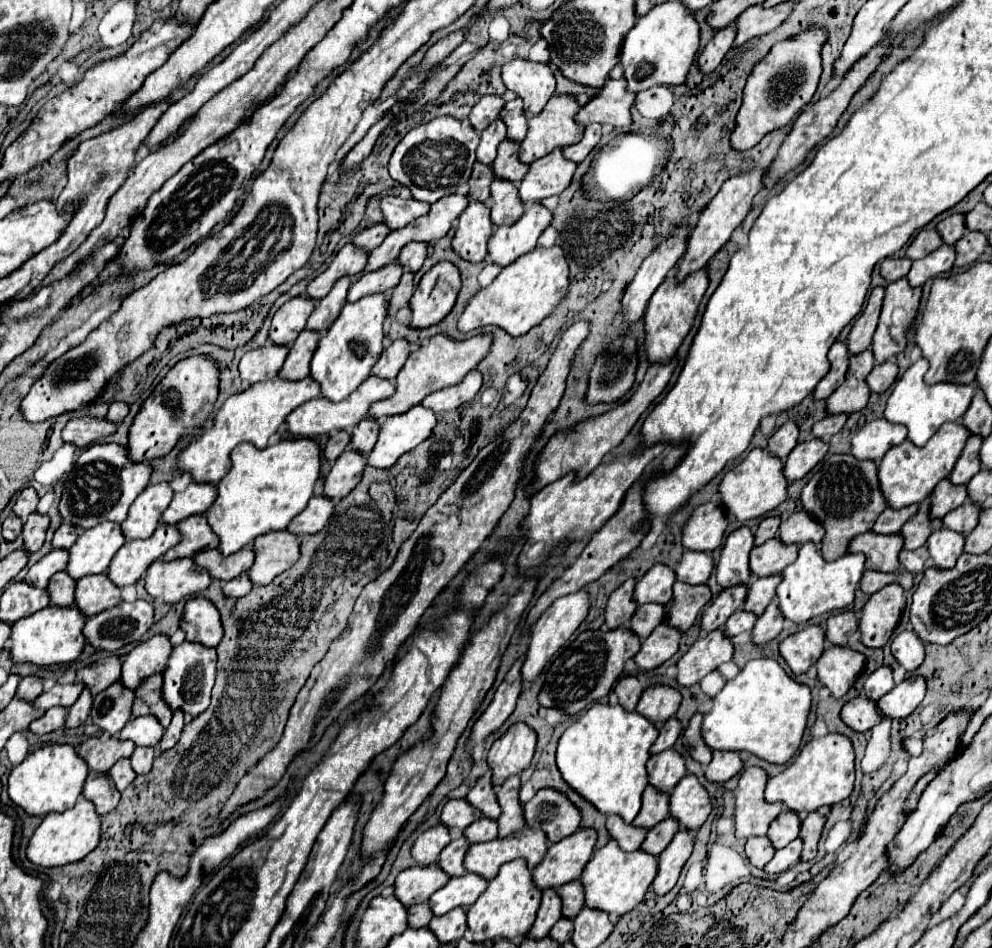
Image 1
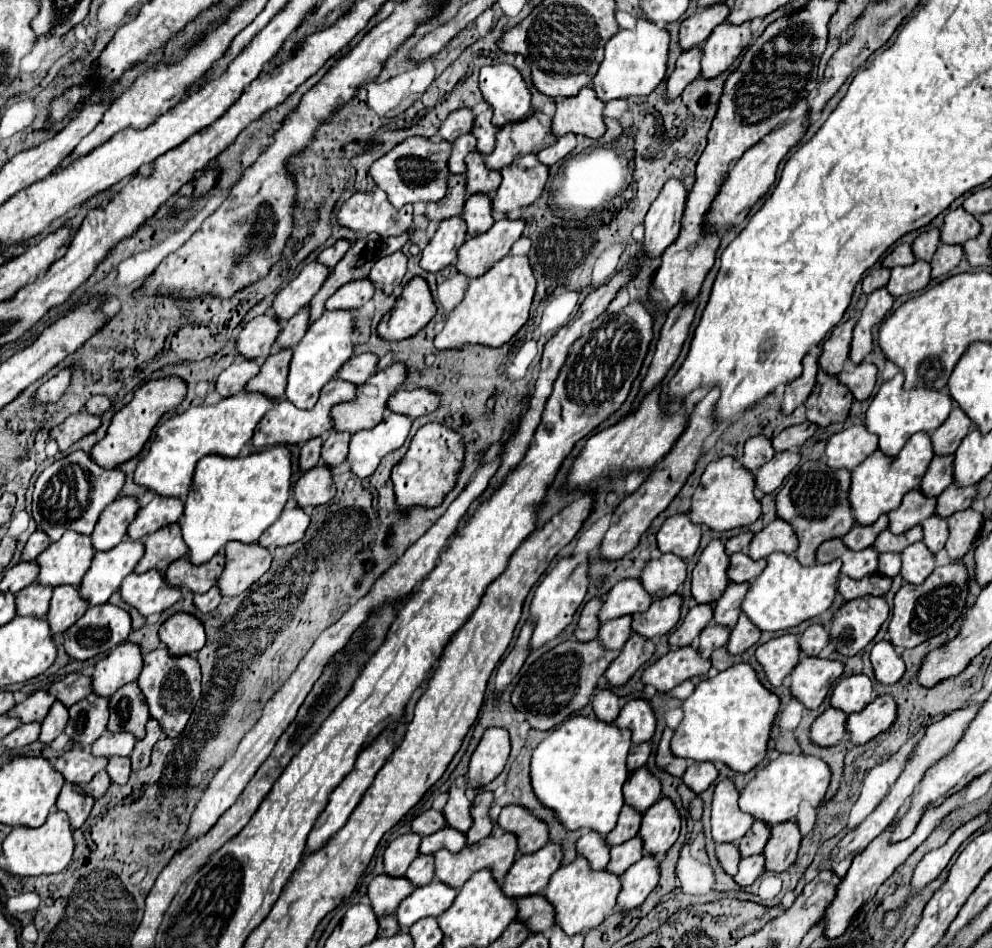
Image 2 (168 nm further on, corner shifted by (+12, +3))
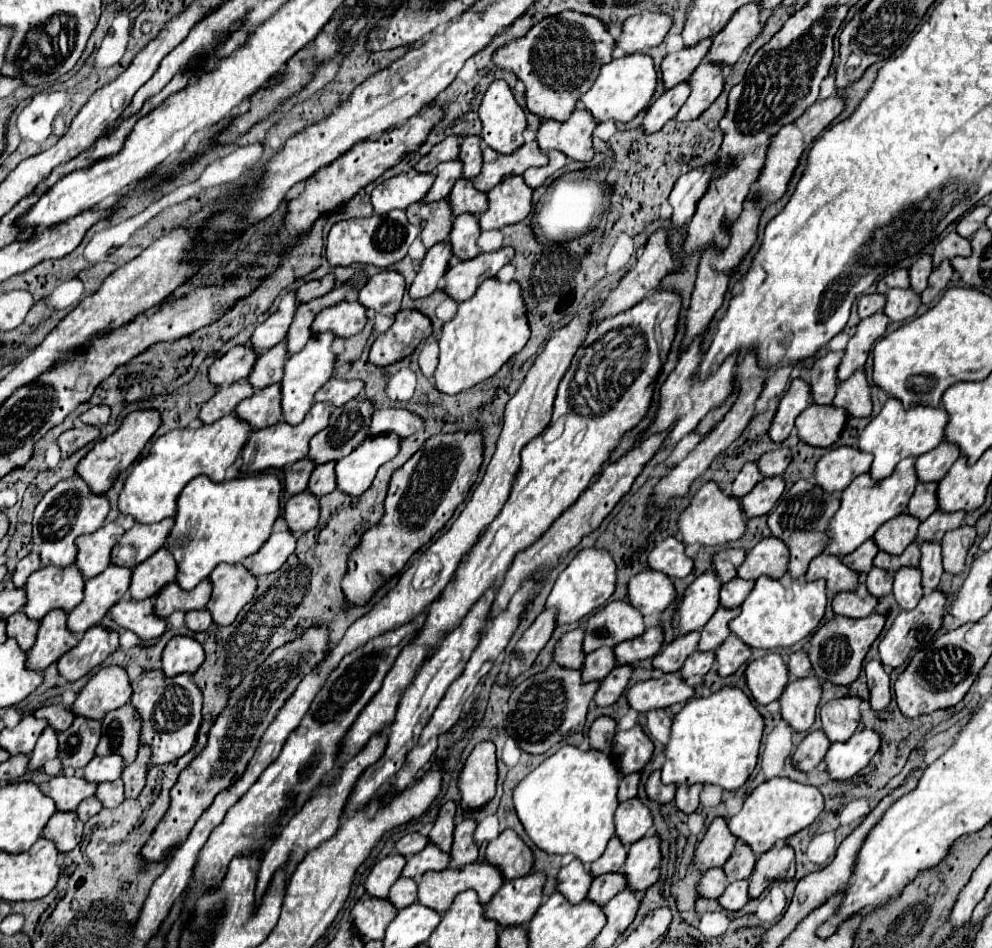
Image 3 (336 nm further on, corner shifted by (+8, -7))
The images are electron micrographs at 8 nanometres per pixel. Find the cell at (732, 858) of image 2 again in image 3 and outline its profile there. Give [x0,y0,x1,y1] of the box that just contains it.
[699,868,727,898]

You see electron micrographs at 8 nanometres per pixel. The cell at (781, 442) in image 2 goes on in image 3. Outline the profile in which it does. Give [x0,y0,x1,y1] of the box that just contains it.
[759,448,791,476]

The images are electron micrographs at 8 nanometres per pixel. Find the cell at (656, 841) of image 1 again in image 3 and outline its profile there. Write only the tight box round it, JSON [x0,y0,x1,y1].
[589,872,625,904]

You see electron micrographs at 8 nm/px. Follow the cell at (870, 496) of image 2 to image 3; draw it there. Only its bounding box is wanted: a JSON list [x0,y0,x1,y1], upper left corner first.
[829,458,917,554]

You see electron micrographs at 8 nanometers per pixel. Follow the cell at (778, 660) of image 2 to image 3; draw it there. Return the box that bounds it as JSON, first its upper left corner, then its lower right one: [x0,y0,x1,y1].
[745,652,789,704]

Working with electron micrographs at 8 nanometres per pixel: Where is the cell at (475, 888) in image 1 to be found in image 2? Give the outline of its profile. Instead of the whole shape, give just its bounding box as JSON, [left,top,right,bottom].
[395,882,457,932]

